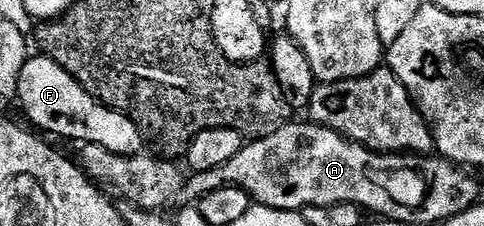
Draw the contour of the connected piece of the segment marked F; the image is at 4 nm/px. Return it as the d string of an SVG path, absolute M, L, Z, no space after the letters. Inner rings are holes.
M41 54L31 55L20 74L17 103L22 103L29 123L43 133L63 136L66 140L78 140L82 144L99 144L122 156L138 154L143 151L142 133L124 114L113 112L99 100L89 96L86 91L61 68L55 60Z

